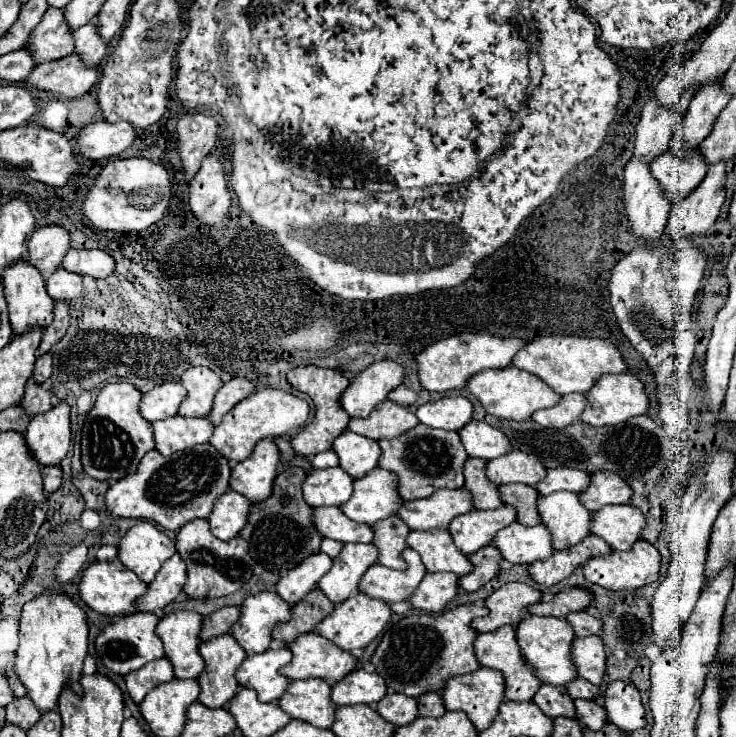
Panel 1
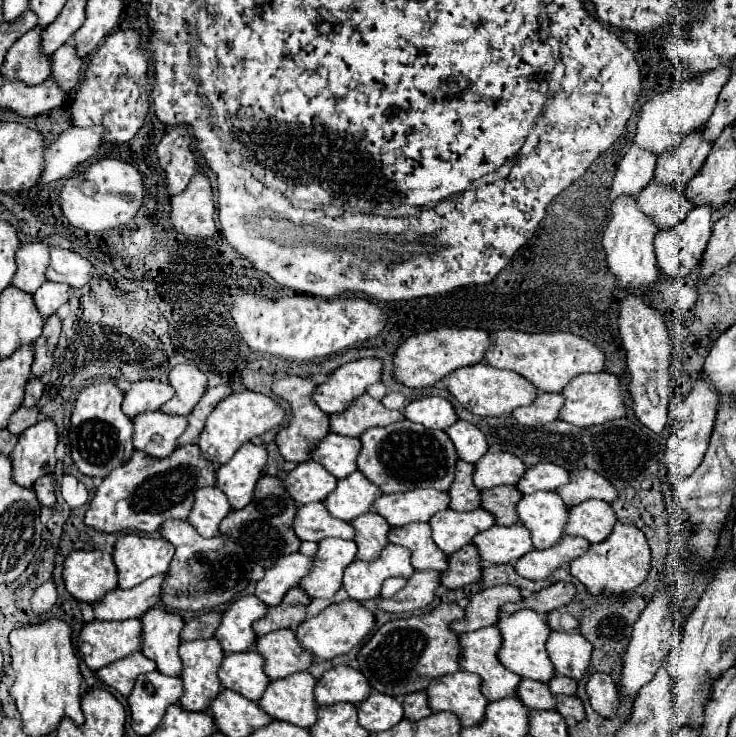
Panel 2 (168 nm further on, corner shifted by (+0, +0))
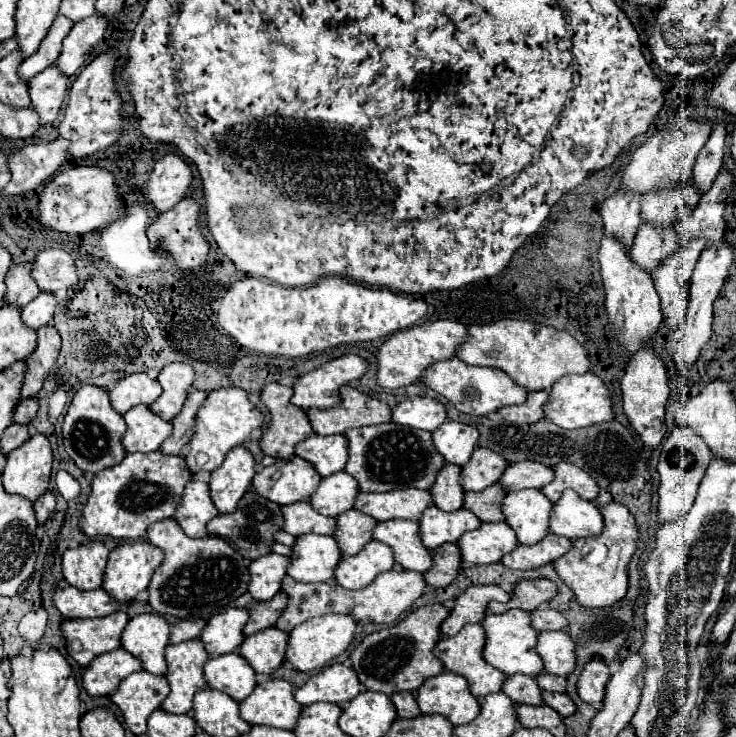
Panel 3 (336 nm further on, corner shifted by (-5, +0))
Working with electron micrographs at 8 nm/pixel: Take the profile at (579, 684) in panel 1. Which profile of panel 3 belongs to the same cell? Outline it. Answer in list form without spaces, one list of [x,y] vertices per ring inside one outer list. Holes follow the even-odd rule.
[[[539,673],[539,675],[535,677],[535,681],[537,681],[539,689],[559,691],[559,693],[565,691],[565,685],[567,685],[565,677],[557,677],[557,675],[551,675],[551,673]]]

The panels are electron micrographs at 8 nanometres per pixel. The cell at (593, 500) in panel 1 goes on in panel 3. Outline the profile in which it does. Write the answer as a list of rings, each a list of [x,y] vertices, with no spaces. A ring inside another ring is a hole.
[[[561,461],[553,465],[553,471],[555,471],[555,479],[541,489],[543,495],[549,497],[549,501],[557,501],[557,497],[561,497],[565,489],[573,489],[581,499],[587,499],[587,501],[597,499],[597,493],[599,493],[597,483],[583,469],[577,469],[573,463]]]

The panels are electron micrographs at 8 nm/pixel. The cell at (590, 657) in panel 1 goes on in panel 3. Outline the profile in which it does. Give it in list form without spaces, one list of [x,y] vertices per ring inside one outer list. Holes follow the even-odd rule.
[[[545,631],[537,635],[537,653],[543,659],[545,671],[551,675],[569,675],[575,667],[575,645],[565,631]]]

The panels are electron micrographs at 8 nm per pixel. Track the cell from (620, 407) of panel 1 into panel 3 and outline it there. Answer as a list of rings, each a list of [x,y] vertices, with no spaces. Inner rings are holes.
[[[595,373],[561,377],[557,385],[551,387],[549,401],[543,405],[543,413],[545,413],[545,419],[549,419],[551,423],[563,429],[581,429],[581,427],[589,427],[589,425],[613,419],[609,391]]]

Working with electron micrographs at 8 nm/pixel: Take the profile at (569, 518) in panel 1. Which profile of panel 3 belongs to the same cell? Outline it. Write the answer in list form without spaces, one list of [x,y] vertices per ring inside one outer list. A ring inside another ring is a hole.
[[[521,489],[505,493],[501,513],[515,531],[521,545],[533,545],[549,533],[551,501],[539,489]]]

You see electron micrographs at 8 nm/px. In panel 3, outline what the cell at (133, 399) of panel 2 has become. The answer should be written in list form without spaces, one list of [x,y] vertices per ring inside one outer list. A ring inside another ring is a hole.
[[[133,373],[125,379],[119,379],[113,389],[109,389],[111,407],[117,413],[129,411],[133,405],[149,405],[161,395],[161,385],[155,379],[149,379],[145,373]]]

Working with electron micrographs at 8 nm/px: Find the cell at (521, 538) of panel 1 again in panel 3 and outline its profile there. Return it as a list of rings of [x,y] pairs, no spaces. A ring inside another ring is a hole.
[[[503,521],[483,523],[481,527],[463,533],[457,541],[457,547],[465,563],[487,565],[501,561],[503,553],[511,553],[517,547],[517,537]]]

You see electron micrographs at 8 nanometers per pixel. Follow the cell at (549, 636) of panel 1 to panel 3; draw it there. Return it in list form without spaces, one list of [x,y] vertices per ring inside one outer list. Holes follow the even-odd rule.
[[[509,609],[501,615],[485,615],[485,619],[481,621],[481,627],[485,629],[485,647],[483,647],[483,659],[493,665],[495,669],[507,673],[507,675],[515,675],[515,673],[523,673],[529,677],[535,677],[537,673],[543,671],[541,665],[541,657],[537,657],[535,645],[537,645],[537,631],[531,627],[529,621],[529,613],[525,613],[523,609]]]

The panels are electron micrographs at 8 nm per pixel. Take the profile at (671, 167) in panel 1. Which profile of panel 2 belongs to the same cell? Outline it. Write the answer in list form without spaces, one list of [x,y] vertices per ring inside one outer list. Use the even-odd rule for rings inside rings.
[[[654,179],[642,189],[638,201],[640,209],[654,217],[658,229],[670,229],[672,225],[678,225],[692,209],[692,201],[684,195],[684,191],[660,185]]]

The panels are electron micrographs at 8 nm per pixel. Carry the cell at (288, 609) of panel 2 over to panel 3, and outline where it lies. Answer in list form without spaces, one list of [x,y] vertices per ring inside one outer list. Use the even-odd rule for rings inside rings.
[[[277,593],[273,599],[269,601],[257,601],[253,603],[251,607],[247,607],[249,611],[249,621],[243,629],[245,635],[253,635],[261,629],[269,629],[275,625],[277,617],[281,615],[281,609],[285,609],[287,605],[287,599],[285,599],[285,593]]]

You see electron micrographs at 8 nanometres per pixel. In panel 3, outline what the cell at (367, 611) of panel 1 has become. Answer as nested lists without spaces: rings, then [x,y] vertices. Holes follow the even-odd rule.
[[[335,613],[321,615],[321,617],[315,617],[315,619],[309,619],[309,621],[297,625],[297,629],[293,629],[289,633],[285,663],[291,663],[295,671],[313,671],[313,669],[327,665],[333,657],[341,655],[349,647],[349,643],[353,641],[355,627],[357,627],[357,623],[353,621],[353,617],[335,615]]]

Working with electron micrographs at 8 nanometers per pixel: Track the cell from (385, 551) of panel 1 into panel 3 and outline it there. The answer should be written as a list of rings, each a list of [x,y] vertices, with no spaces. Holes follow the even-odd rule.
[[[349,509],[337,515],[335,521],[337,521],[337,527],[333,537],[343,555],[355,555],[367,541],[371,541],[371,531],[375,525],[371,517],[357,513],[355,509]]]

